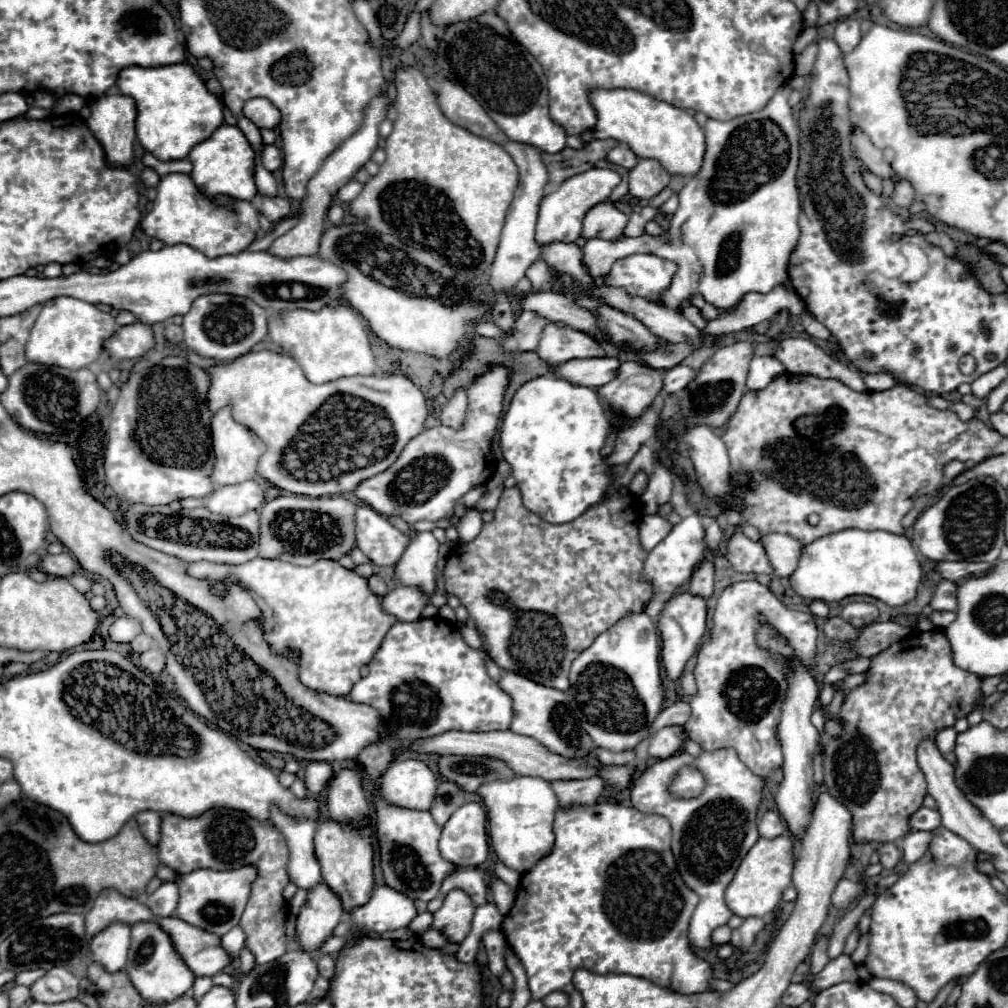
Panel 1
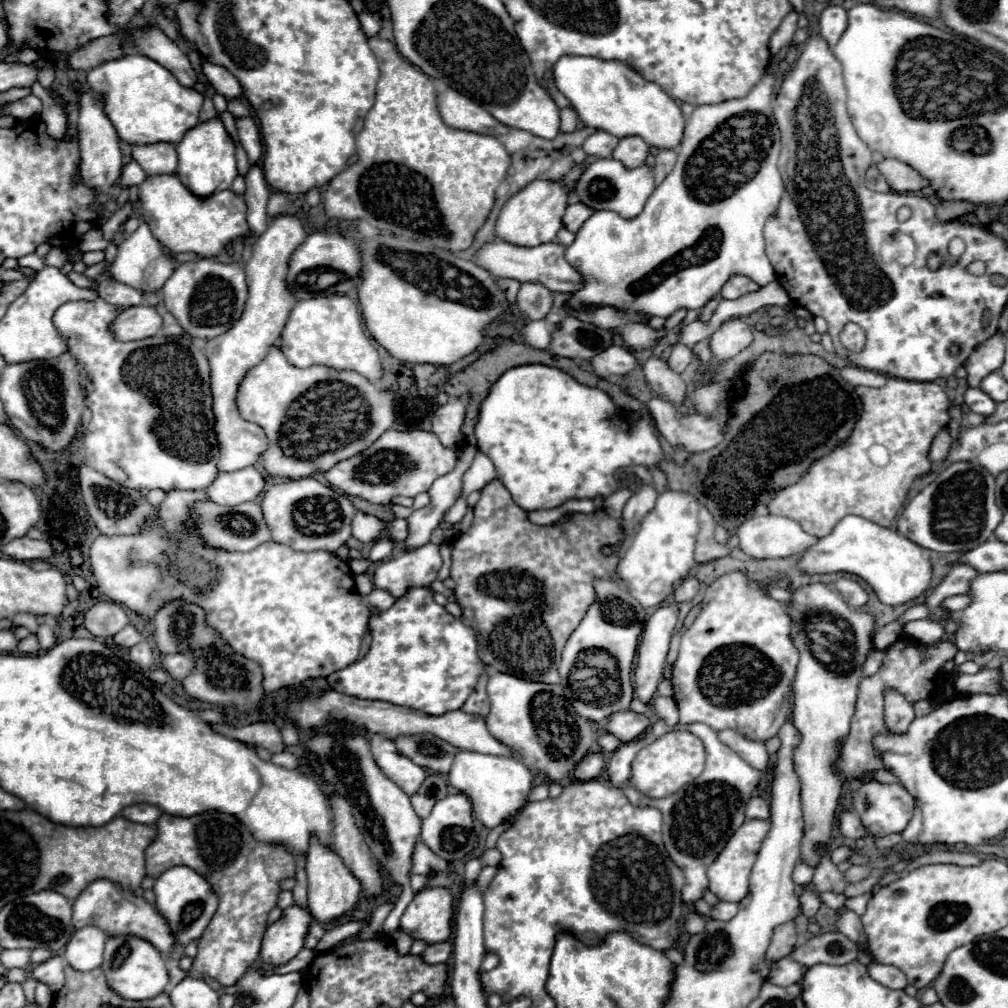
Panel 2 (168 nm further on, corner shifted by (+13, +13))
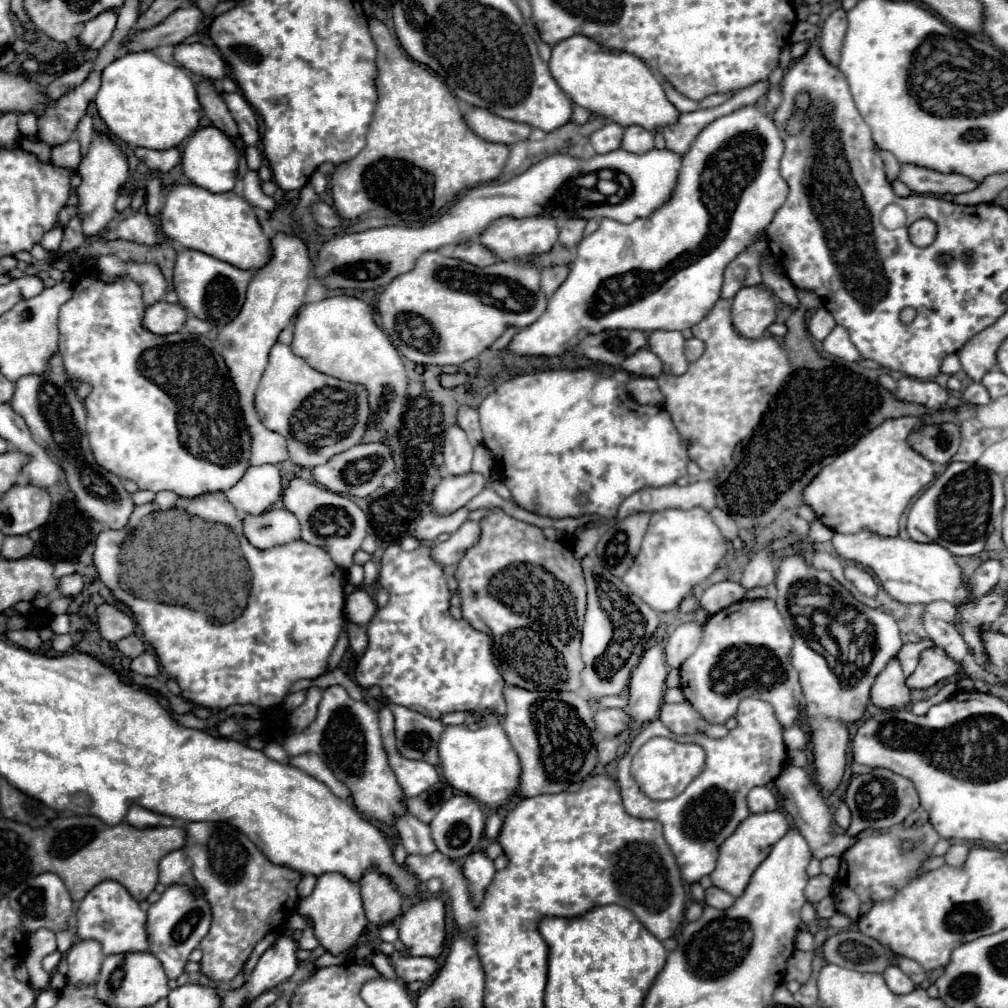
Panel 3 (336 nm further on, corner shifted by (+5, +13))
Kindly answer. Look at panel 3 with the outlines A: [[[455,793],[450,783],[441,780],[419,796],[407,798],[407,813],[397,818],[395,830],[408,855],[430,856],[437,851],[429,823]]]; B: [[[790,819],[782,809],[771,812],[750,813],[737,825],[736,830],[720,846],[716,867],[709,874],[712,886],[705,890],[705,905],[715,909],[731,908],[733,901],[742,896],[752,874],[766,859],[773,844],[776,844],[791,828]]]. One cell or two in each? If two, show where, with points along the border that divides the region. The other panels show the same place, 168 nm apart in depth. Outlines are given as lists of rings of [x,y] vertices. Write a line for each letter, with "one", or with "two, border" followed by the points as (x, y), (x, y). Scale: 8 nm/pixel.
A: two, border (407, 813), (411, 813), (428, 824)
B: two, border (712, 885), (727, 891), (735, 898)

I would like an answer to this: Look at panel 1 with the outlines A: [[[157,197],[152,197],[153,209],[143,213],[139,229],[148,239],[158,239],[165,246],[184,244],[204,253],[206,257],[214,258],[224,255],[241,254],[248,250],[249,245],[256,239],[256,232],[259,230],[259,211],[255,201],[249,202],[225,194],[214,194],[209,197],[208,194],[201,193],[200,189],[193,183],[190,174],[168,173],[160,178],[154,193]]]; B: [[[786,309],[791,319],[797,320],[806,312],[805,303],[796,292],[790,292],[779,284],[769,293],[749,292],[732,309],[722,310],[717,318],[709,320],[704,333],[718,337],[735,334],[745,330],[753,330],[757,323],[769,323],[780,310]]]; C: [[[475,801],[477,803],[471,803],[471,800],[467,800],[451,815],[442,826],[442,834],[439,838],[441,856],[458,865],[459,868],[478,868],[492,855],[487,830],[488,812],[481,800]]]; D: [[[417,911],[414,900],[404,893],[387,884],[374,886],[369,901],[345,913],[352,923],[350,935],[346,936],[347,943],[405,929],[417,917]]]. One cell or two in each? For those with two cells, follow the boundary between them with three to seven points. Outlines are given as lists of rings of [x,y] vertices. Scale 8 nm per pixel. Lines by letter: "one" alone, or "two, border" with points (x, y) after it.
A: one
B: one
C: one
D: one

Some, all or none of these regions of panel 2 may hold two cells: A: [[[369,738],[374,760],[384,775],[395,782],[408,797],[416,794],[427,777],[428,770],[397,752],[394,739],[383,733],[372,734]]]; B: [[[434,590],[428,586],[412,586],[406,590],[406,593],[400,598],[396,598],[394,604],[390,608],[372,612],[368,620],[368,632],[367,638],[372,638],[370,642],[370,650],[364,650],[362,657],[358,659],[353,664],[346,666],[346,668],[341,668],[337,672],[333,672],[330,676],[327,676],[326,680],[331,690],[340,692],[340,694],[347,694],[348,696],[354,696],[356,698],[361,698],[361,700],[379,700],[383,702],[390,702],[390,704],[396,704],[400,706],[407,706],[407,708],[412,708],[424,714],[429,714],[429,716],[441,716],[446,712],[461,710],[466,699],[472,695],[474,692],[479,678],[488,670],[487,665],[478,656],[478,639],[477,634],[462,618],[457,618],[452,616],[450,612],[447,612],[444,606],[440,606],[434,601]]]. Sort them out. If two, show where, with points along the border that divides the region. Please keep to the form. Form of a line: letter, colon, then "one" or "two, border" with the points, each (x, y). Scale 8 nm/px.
A: one
B: one

